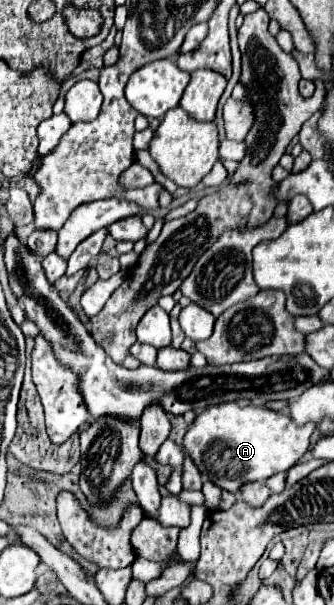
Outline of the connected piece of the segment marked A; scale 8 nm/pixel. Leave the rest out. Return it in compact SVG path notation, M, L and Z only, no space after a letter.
M235 402L215 404L203 410L189 426L183 438L185 454L195 462L203 478L223 490L235 492L241 484L267 480L273 474L287 472L309 450L309 438L315 426L309 422L297 426L289 416L261 406L237 406Z

